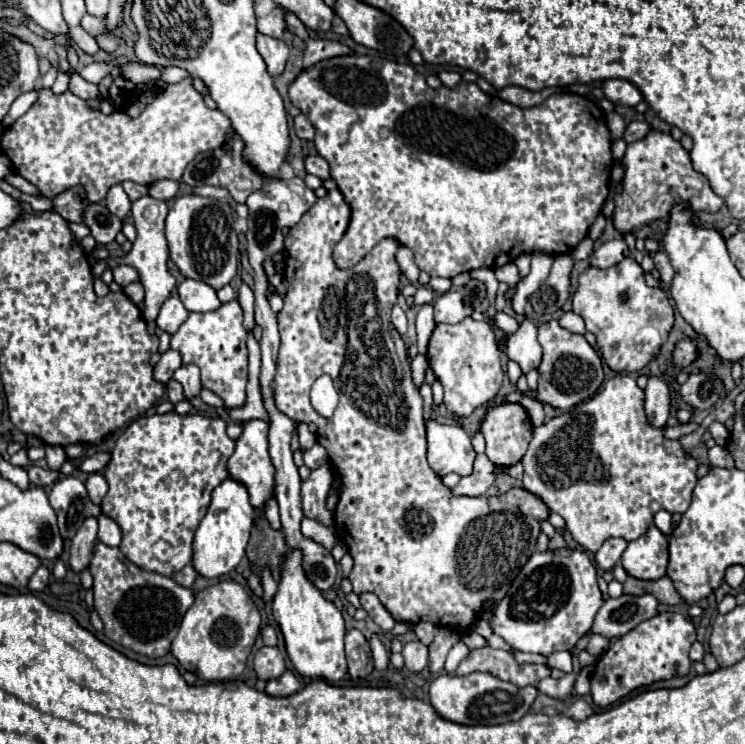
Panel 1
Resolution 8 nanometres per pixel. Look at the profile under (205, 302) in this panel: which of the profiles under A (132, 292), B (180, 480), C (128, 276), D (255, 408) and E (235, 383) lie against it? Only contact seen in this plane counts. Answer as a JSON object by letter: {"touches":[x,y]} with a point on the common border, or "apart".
{"A":"apart","B":"apart","C":"apart","D":"apart","E":{"touches":[208,311]}}

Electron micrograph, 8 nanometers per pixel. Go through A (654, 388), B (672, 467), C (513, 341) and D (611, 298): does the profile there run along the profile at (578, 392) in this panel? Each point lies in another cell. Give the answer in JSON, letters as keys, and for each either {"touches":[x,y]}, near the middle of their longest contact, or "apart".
{"A":"apart","B":{"touches":[586,399]},"C":{"touches":[540,346]},"D":{"touches":[599,354]}}

